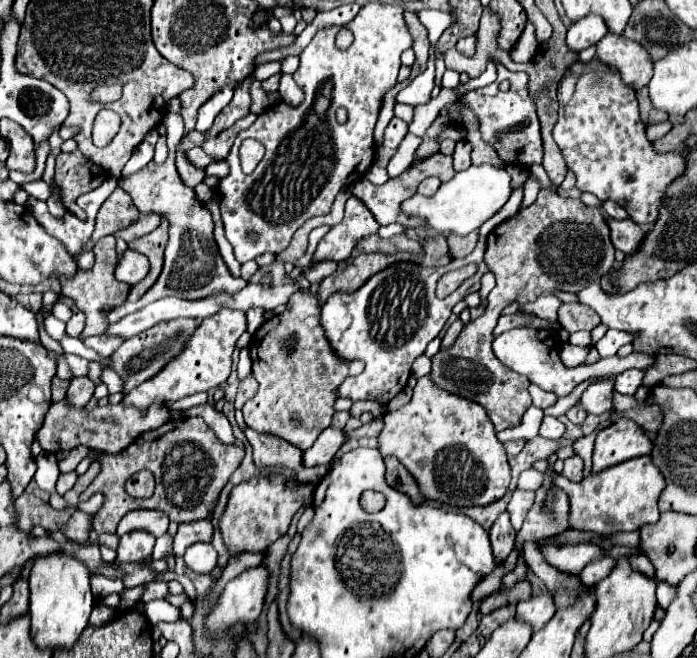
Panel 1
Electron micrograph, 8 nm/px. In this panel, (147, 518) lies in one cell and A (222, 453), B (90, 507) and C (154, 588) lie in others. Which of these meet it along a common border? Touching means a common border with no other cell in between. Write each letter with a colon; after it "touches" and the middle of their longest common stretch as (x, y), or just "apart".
A: touches (142, 508)
B: apart
C: apart

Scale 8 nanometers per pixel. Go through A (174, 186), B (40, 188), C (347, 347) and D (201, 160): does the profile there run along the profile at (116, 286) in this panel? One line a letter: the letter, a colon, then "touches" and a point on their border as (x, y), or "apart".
A: touches (118, 306)
B: apart
C: apart
D: apart

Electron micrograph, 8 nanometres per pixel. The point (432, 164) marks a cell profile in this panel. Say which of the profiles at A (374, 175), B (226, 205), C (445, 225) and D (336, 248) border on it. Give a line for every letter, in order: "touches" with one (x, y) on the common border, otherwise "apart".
A: touches (374, 183)
B: touches (356, 181)
C: touches (403, 201)
D: touches (367, 208)

